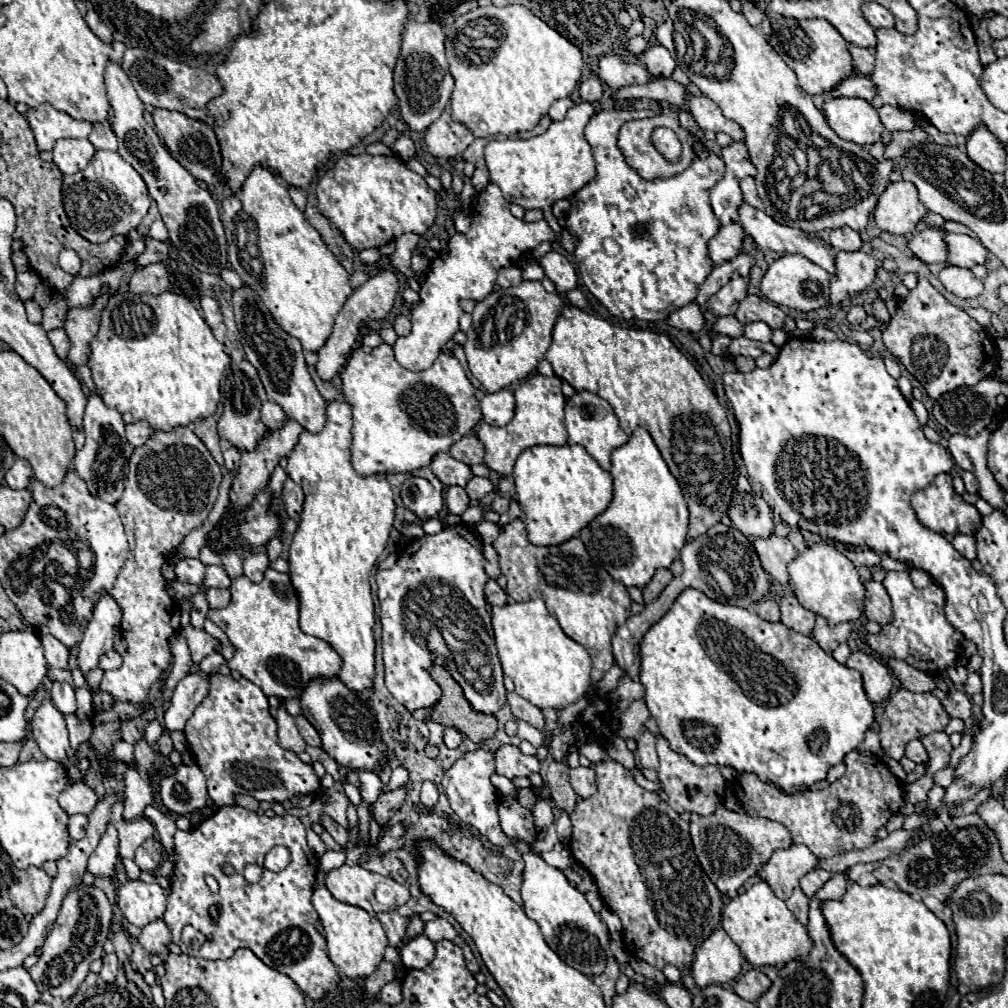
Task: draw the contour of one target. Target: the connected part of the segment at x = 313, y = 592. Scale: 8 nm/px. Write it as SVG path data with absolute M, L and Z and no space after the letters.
M332 401L326 407L326 427L318 435L304 431L288 457L286 473L302 485L306 495L288 563L300 601L300 629L334 647L342 659L338 679L360 695L372 689L376 675L372 637L376 617L368 577L388 541L396 505L384 477L360 477L352 469L350 429L350 405Z

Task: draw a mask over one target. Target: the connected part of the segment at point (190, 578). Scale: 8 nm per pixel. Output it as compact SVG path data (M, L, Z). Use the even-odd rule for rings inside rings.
M182 559L176 565L176 577L182 583L194 583L200 585L206 575L206 565L200 563L200 559Z

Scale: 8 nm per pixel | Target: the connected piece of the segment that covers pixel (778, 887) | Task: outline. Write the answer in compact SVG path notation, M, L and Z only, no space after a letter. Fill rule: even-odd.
M790 845L788 849L778 849L760 867L758 877L772 889L778 899L788 899L798 887L798 881L812 869L816 869L818 859L808 851L806 845Z

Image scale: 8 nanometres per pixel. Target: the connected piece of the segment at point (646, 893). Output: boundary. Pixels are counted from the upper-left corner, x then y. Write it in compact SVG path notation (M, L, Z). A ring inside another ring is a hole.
M612 759L596 763L594 771L598 787L596 795L580 799L570 817L574 827L570 841L572 855L594 877L598 891L610 911L620 917L624 927L624 943L630 953L658 969L664 969L666 963L686 969L694 959L692 943L704 941L708 933L720 927L722 895L698 863L688 823L684 823L666 801L662 801L656 793L636 785L630 771Z

